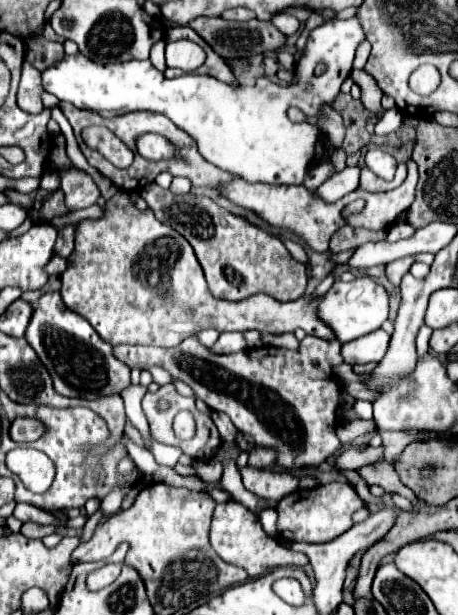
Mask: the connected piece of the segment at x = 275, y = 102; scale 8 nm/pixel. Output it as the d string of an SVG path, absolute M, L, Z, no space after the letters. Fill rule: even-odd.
M357 17L339 21L333 19L317 29L313 29L307 37L307 45L303 49L303 55L295 65L295 81L287 87L281 87L267 77L259 77L253 87L245 85L229 85L223 81L217 81L211 75L197 75L197 73L185 73L177 79L167 79L161 71L157 71L149 59L147 61L125 61L125 63L95 63L87 59L81 53L65 55L55 65L47 67L43 77L43 89L51 95L55 95L59 101L73 103L79 109L91 109L103 117L117 117L119 113L131 113L131 111L153 111L163 113L167 119L171 119L179 129L183 129L195 143L199 153L205 157L205 161L213 163L215 167L247 181L247 183L265 183L265 185L303 185L303 179L311 171L315 163L315 145L317 137L321 133L319 125L309 123L291 123L287 117L289 107L301 109L305 115L321 115L321 109L325 105L333 105L333 101L339 95L341 83L351 75L351 65L355 57L357 45L365 39L363 29L357 21ZM317 63L325 63L327 71L323 75L315 75Z

